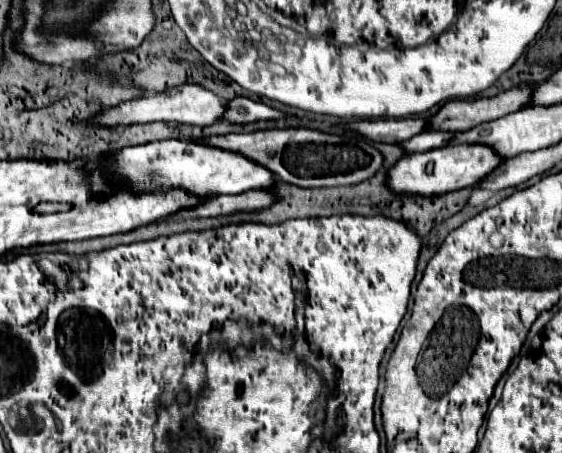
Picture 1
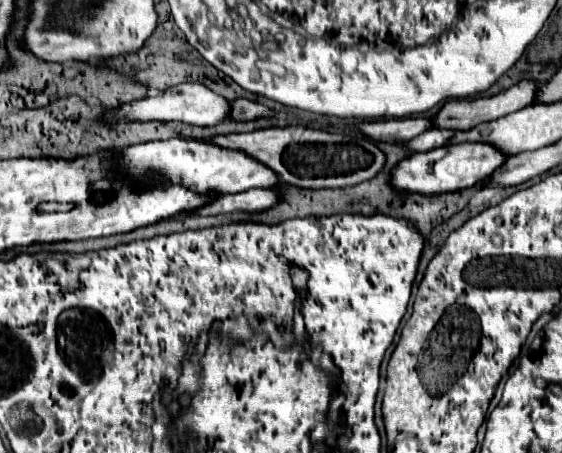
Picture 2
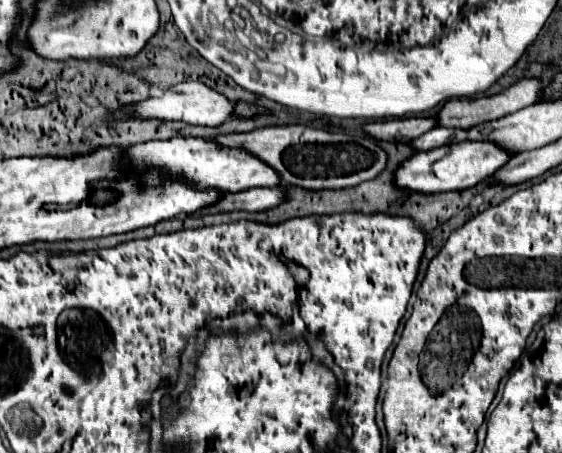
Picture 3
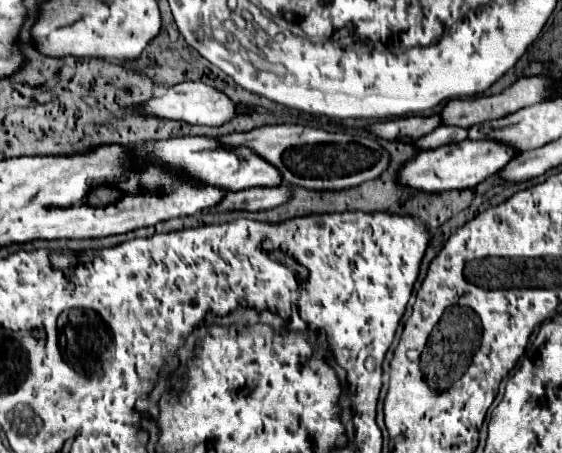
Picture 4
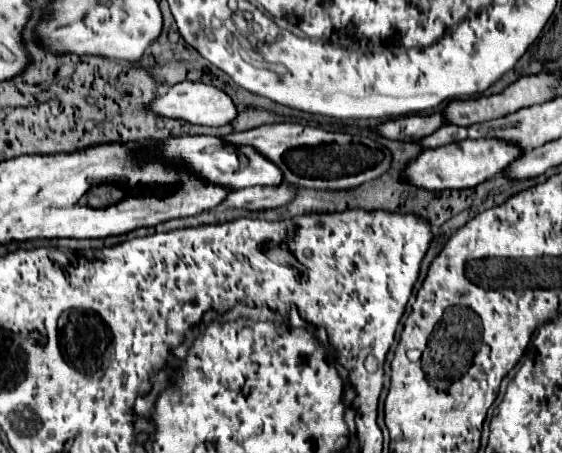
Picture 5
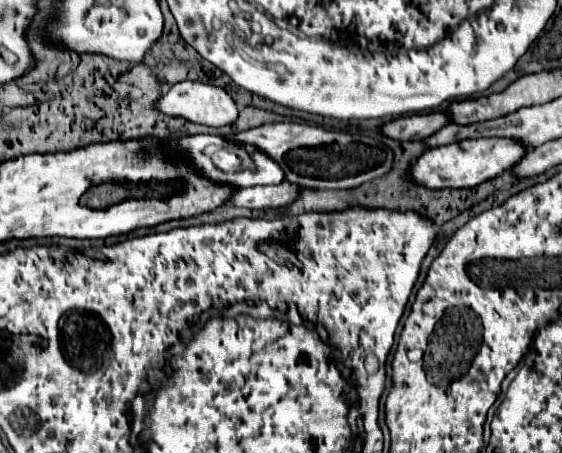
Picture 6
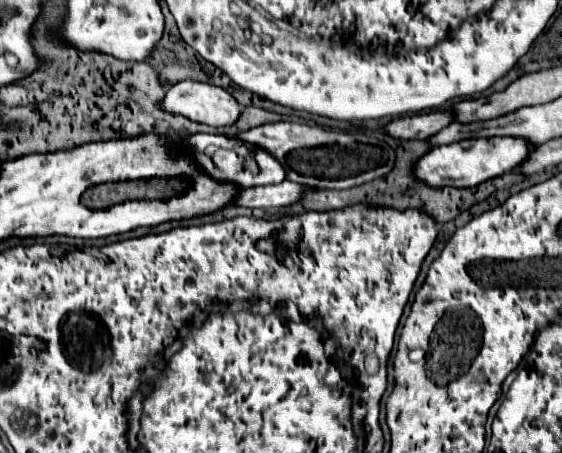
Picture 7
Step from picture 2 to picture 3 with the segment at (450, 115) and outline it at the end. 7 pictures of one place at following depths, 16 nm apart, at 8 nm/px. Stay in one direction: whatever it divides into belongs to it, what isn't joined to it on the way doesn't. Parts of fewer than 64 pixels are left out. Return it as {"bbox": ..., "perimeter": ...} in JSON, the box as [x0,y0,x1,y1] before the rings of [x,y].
{"bbox":[436,78,544,128],"perimeter":[[[532,78],[532,80],[520,80],[514,86],[506,88],[504,92],[496,94],[496,96],[476,98],[476,100],[448,100],[444,104],[444,108],[436,116],[436,126],[442,126],[442,128],[472,128],[472,126],[482,124],[482,122],[498,120],[498,118],[502,118],[506,114],[512,114],[512,112],[516,112],[520,108],[536,104],[540,100],[542,86],[544,86],[544,82]]]}

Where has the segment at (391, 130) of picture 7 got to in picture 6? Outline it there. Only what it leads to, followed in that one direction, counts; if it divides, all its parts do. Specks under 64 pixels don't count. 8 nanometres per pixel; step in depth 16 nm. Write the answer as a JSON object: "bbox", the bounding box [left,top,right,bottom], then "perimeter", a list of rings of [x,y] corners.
{"bbox":[380,112,450,140],"perimeter":[[[432,112],[390,120],[380,126],[380,132],[392,140],[424,140],[446,124],[450,124],[450,120],[444,112]]]}

